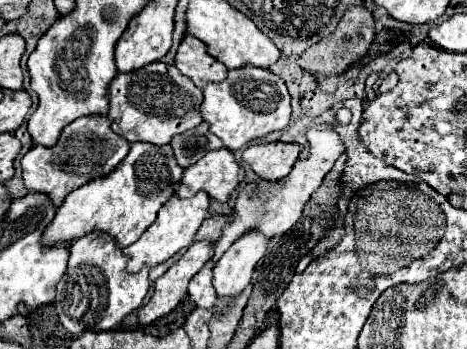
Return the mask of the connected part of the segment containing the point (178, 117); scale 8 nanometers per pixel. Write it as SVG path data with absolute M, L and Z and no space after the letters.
M156 61L152 65L136 69L134 73L118 73L112 79L108 91L108 117L112 121L112 129L130 143L146 141L152 145L166 145L174 135L190 131L202 123L202 89L186 79L174 65Z

